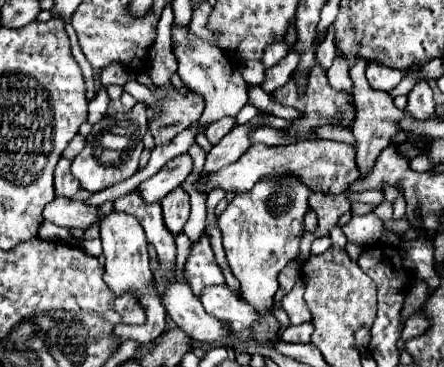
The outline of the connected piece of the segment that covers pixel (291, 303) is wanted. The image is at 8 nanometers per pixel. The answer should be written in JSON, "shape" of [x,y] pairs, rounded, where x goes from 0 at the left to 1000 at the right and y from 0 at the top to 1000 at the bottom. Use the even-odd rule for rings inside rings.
{"shape":[[[671,757],[667,774],[662,774],[662,785],[635,812],[635,839],[644,845],[644,856],[649,856],[649,866],[653,866],[658,883],[685,883],[685,877],[703,872],[698,845],[689,834],[685,812],[680,812],[685,807],[685,785],[689,779],[680,779],[680,757]]]}

